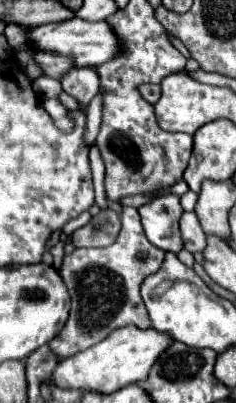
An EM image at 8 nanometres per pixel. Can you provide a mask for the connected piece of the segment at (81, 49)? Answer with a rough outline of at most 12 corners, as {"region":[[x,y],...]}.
{"region":[[107,21],[33,27],[29,45],[73,55],[77,67],[121,53]]}

